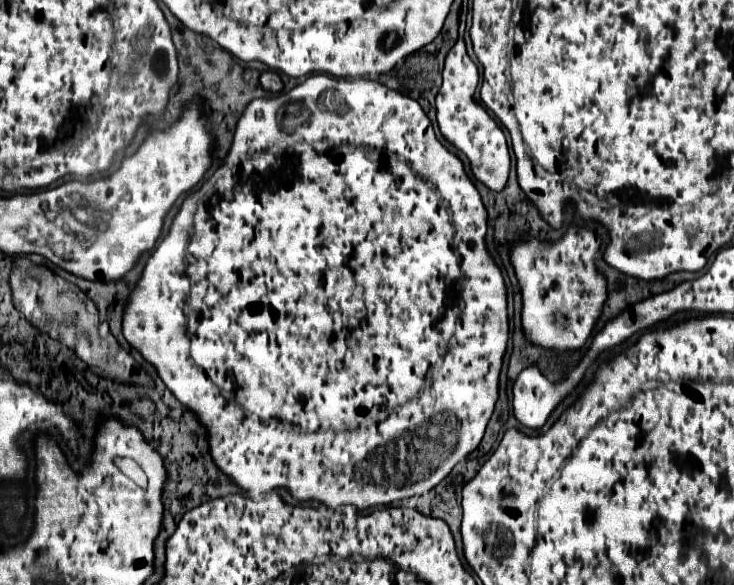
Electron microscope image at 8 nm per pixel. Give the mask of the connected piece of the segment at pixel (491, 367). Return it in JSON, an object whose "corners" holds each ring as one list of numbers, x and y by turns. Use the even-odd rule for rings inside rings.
{"corners":[[313,74,289,92,281,92,281,94,267,96,267,98,257,98,245,108,243,116,239,118,239,122,235,126,233,136,235,138,233,138,231,150,225,156,223,164,213,172,213,176,207,182,203,182,203,186,197,192,187,194,187,198,183,200,183,204,177,212,177,216,173,218,169,234,163,238,163,242,147,258,143,274,137,280,135,288,131,290,131,294,127,298,127,304,125,304,125,310,123,310,123,336,125,336,125,340,133,348,137,348,147,362,151,362,155,366,159,378,171,390,171,394,183,406,187,406,191,412,195,412,197,420,207,430,207,444,209,444,211,460,215,462,217,468,221,468,221,472,227,478,231,478,231,482,235,482,241,490,245,490,251,496,259,496,259,494,267,494,267,492,277,490,277,488,285,488,299,502,317,500,327,510,337,512,337,510,341,510,341,506,353,506,357,510,367,510,371,506,381,506,381,504,391,506,397,500,411,498,411,496,421,496,421,494,433,490,437,484,441,484,449,476,449,472,453,470,453,466,457,462,465,460,479,446,479,442,485,434,487,422,493,414,495,402,499,398,499,374,501,374,503,356,505,356,507,340,509,340,507,288,505,288,501,270,495,264,495,260,489,254,487,244,485,244,487,210,483,206,483,200,481,200,473,180,465,172,463,162,437,140,433,124,431,124,431,120,427,118,427,114,423,112,423,108,419,106,417,100,413,100,413,98,409,98,409,96,397,92,397,90,391,90,391,88,383,86,376,80,366,78,349,80,349,78,333,78,333,76,327,76,327,74],[189,358,193,360,193,364,199,364,201,370,193,370,193,364,189,364],[413,398,415,398,415,406,403,406,407,400,413,400]]}

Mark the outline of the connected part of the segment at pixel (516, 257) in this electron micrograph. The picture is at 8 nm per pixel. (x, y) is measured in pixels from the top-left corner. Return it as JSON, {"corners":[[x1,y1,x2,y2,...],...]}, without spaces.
{"corners":[[571,226,567,234,557,244,543,244,535,238,527,242,515,242,511,248,511,262,515,266,515,274,519,278,523,290,523,330,531,344,535,346,551,346,557,352,563,350,577,350,581,348,601,314,601,308,607,300,605,292,605,278,597,272,595,254,599,252,603,240,589,228]]}

